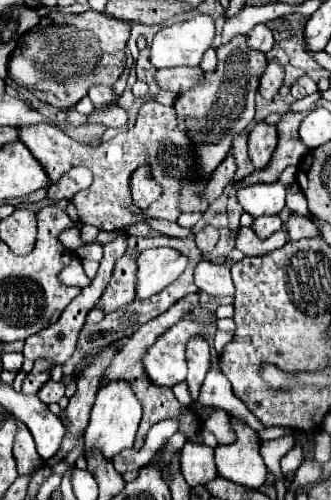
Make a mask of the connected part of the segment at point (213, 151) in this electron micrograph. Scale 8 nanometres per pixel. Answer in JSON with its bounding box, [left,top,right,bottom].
[175,36,267,212]

